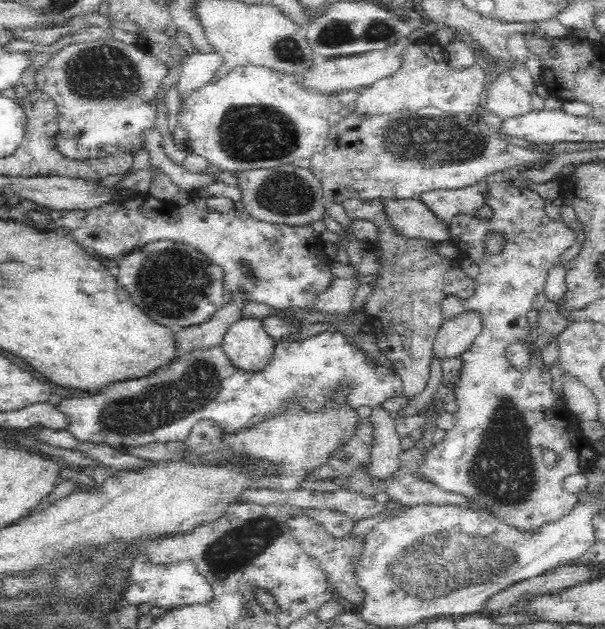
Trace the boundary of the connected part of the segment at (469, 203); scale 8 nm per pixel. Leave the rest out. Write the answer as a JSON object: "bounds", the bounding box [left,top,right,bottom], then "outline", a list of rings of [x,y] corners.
{"bounds":[419,180,486,222],"outline":[[[483,180],[474,182],[471,186],[457,190],[432,190],[422,192],[419,196],[440,218],[451,222],[452,216],[465,212],[474,216],[476,206],[485,202],[486,184]]]}

